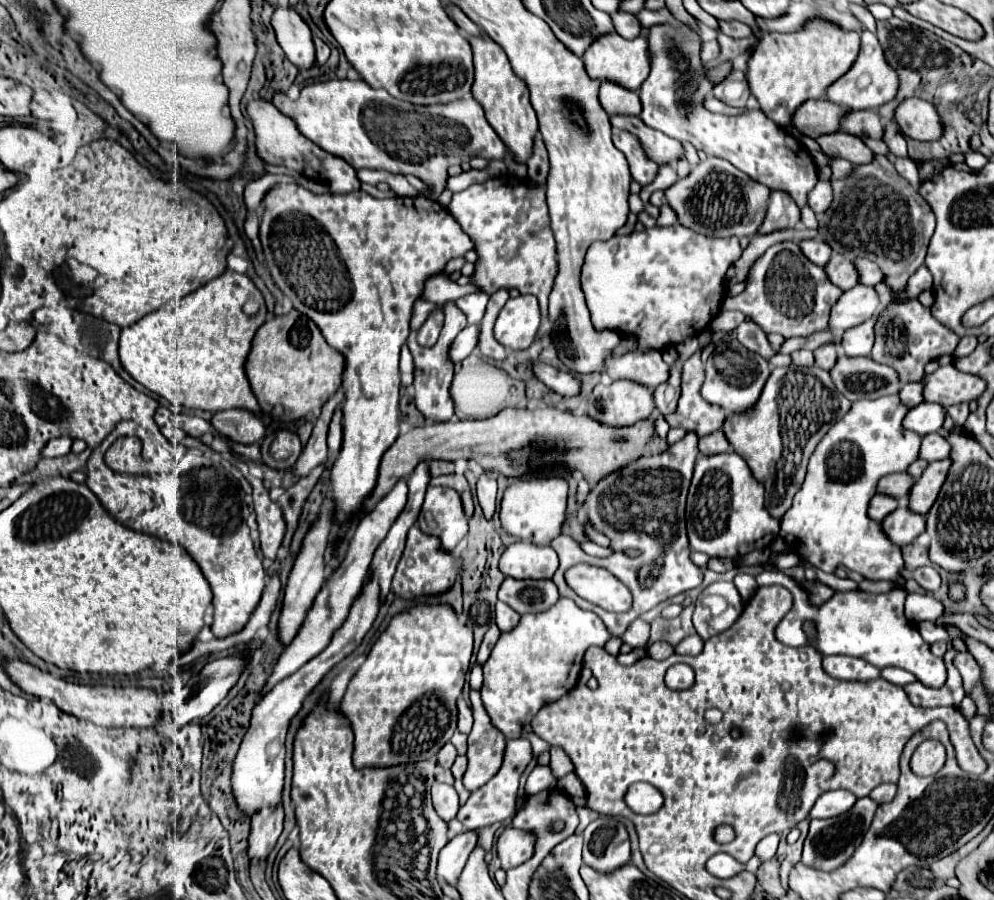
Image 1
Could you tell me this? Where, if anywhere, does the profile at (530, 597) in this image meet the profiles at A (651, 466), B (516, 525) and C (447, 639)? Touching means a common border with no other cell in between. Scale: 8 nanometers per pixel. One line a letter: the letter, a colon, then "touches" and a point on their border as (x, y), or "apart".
A: touches (556, 587)
B: apart
C: apart

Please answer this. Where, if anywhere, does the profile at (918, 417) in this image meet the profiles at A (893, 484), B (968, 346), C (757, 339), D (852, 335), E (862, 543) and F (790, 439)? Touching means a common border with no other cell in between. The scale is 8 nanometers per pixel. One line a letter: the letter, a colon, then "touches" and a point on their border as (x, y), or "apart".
A: apart
B: apart
C: apart
D: apart
E: touches (907, 428)
F: apart

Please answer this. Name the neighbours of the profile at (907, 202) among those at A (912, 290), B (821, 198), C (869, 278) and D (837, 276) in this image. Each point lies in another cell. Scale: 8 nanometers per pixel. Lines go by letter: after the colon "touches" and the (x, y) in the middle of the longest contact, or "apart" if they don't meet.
A: touches (908, 279)
B: touches (832, 199)
C: touches (876, 264)
D: touches (842, 252)

